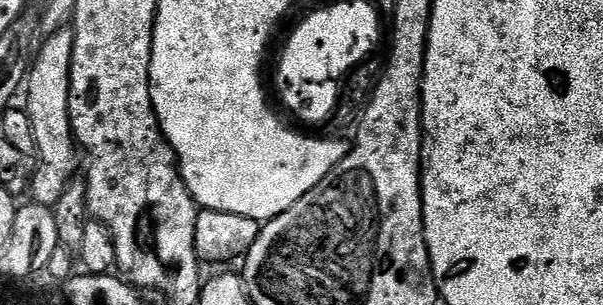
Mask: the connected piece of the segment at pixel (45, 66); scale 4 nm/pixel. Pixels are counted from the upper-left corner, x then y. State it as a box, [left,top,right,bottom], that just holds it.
[23,26,79,206]

